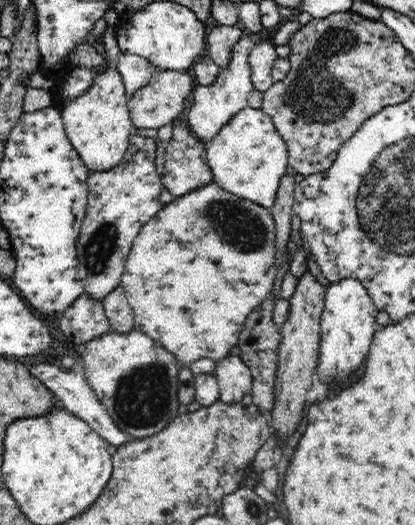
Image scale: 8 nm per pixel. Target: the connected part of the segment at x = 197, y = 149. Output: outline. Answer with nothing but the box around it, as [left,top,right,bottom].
[161,119,214,197]

